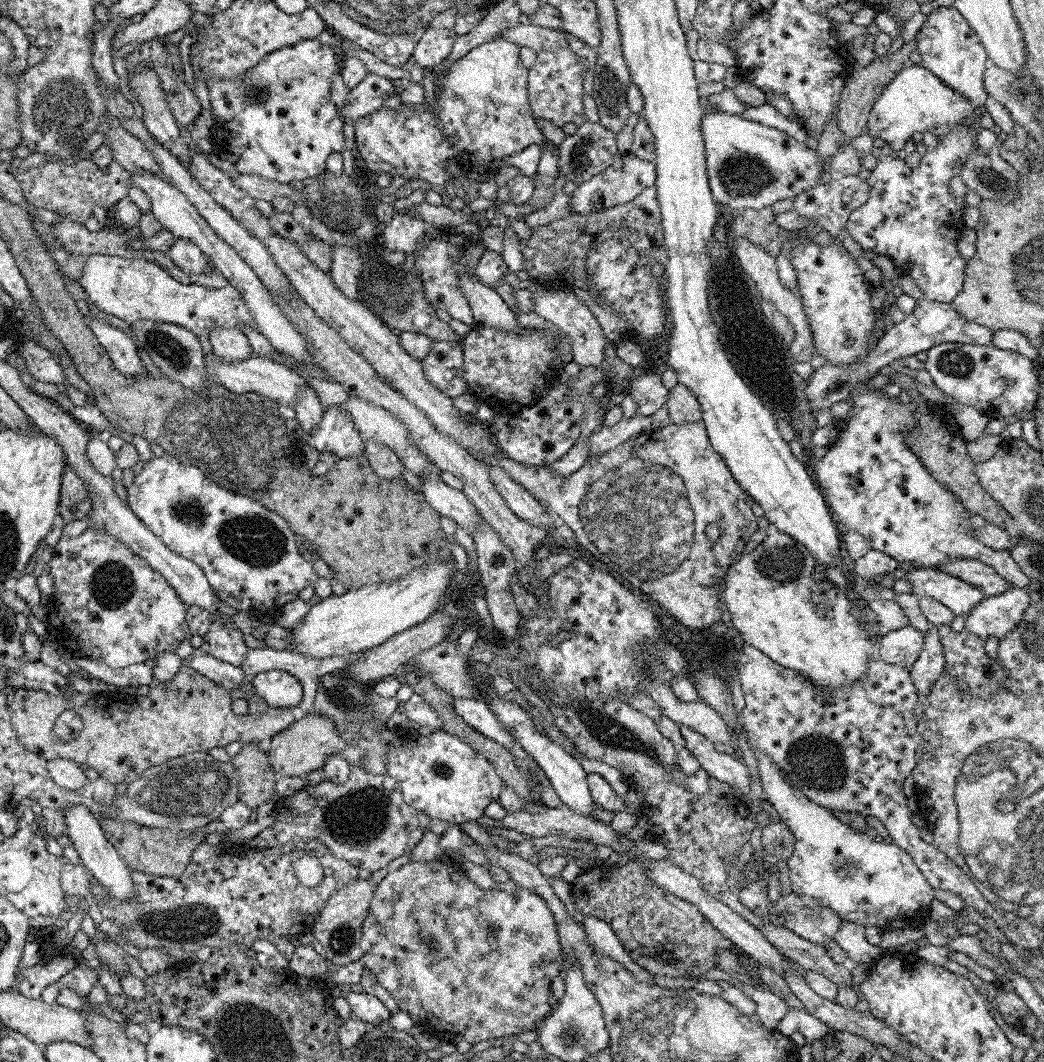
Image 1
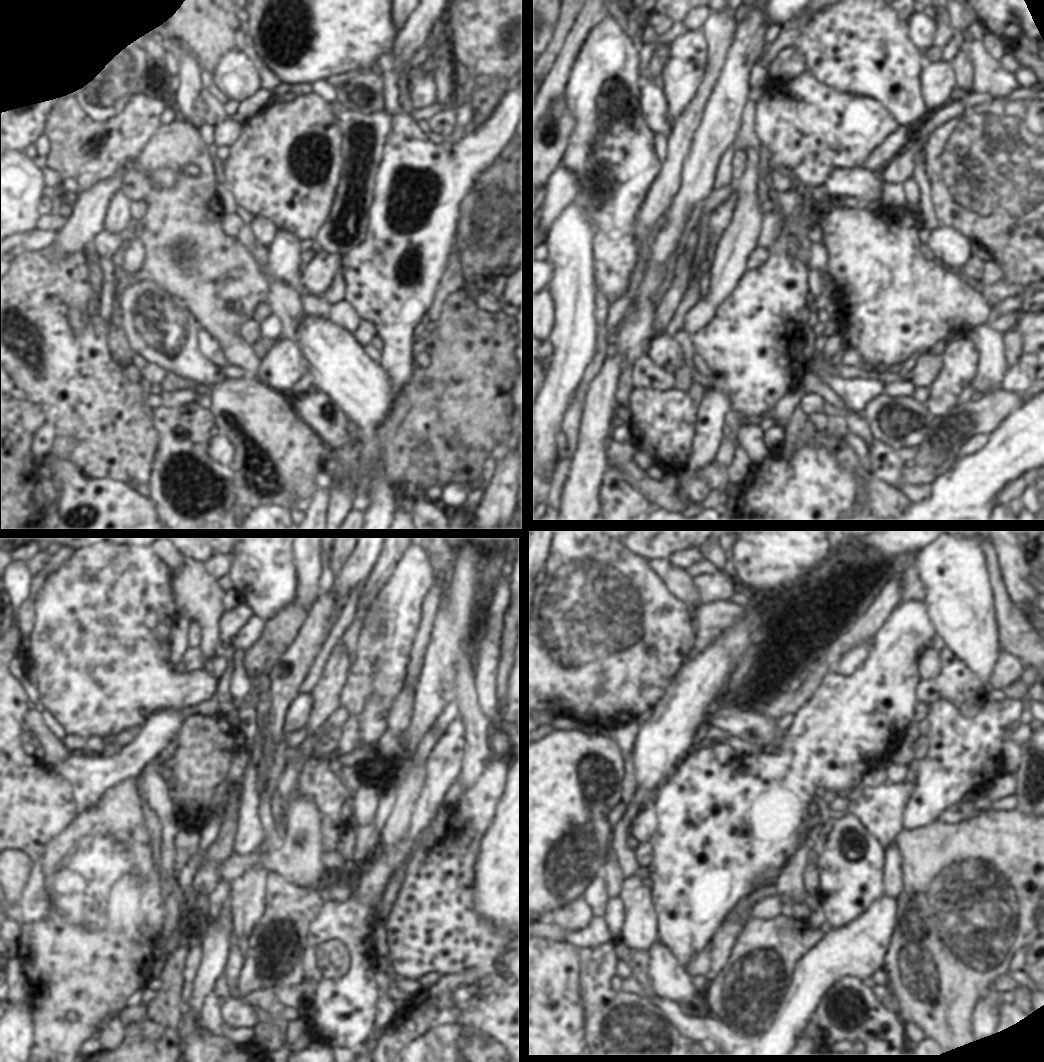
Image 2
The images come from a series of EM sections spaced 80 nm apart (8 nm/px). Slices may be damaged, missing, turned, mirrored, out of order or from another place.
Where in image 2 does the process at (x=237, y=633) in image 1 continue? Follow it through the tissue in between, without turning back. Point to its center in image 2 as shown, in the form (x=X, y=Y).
(x=317, y=278)

